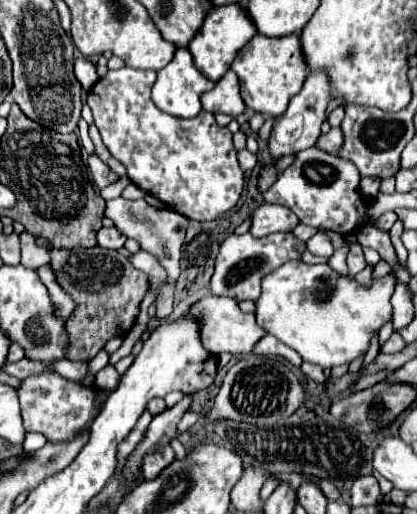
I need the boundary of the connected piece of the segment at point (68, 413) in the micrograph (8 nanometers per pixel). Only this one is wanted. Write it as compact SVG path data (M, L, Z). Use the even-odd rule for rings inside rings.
M58 374L26 378L18 390L18 396L26 432L42 432L50 442L74 438L74 434L88 422L92 422L100 412L92 388L82 388L78 382L68 382Z

